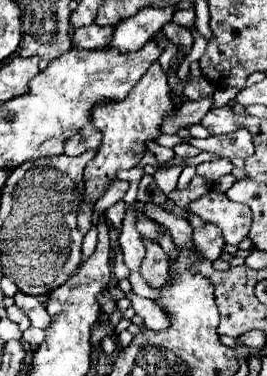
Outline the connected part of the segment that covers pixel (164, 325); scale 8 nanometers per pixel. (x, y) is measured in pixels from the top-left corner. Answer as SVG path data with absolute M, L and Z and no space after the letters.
M128 292L126 296L132 300L132 308L136 310L136 314L144 318L146 328L150 328L150 330L154 330L154 332L164 332L164 330L168 330L170 318L168 318L166 310L164 310L158 302L148 300L148 298L140 298L140 296L136 296L134 292Z

